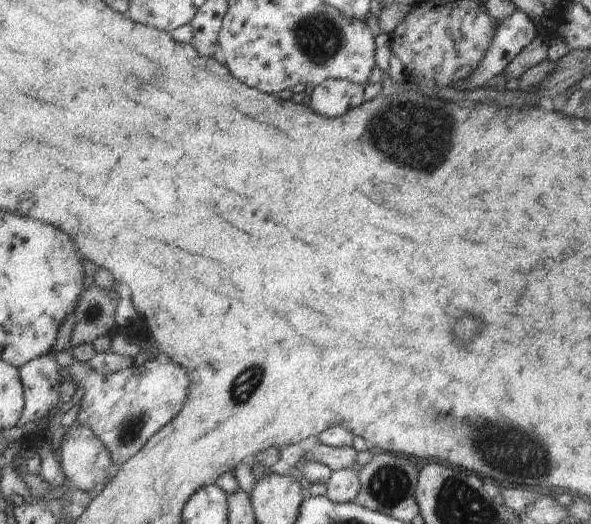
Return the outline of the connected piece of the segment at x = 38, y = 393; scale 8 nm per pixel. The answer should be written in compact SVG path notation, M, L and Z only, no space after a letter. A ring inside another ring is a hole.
M55 351L19 368L25 389L25 408L17 427L24 427L30 421L52 420L50 411L57 411L61 403L60 385L65 379L62 369Z

